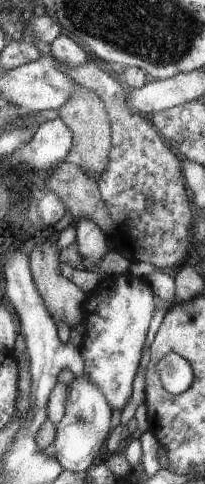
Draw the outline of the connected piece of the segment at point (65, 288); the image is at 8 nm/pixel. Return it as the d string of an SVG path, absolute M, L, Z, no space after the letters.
M35 232L29 241L29 268L35 288L55 322L58 320L63 321L68 327L80 324L80 319L83 318L80 313L82 313L82 304L86 299L86 293L62 275L60 272L59 250L54 245L55 242L43 242L44 235L46 233Z

